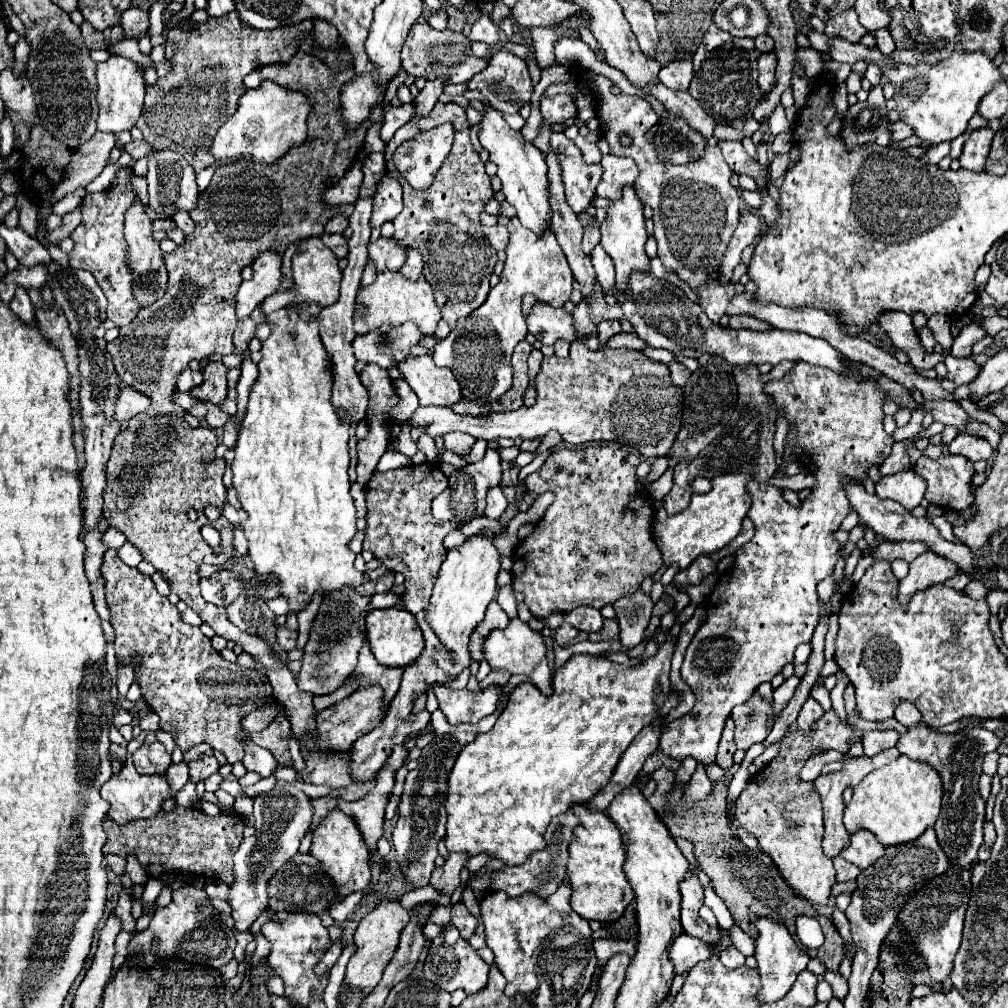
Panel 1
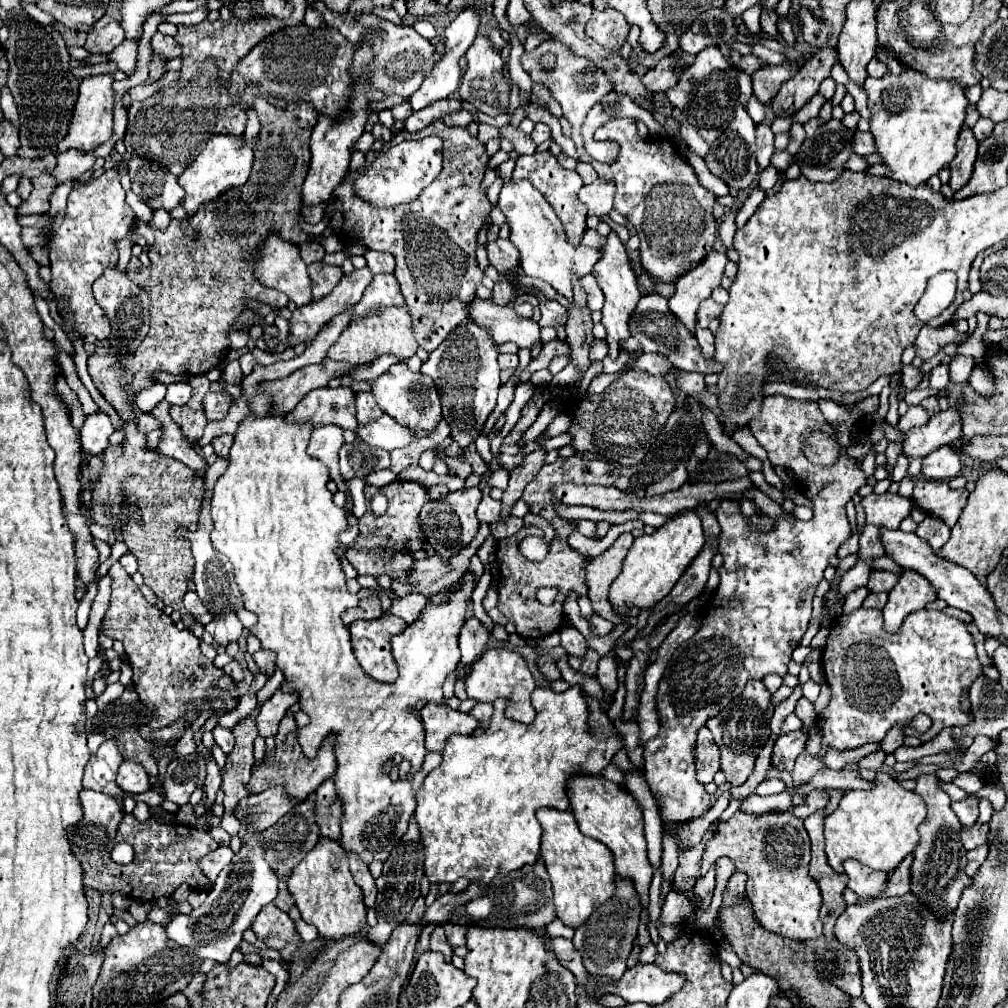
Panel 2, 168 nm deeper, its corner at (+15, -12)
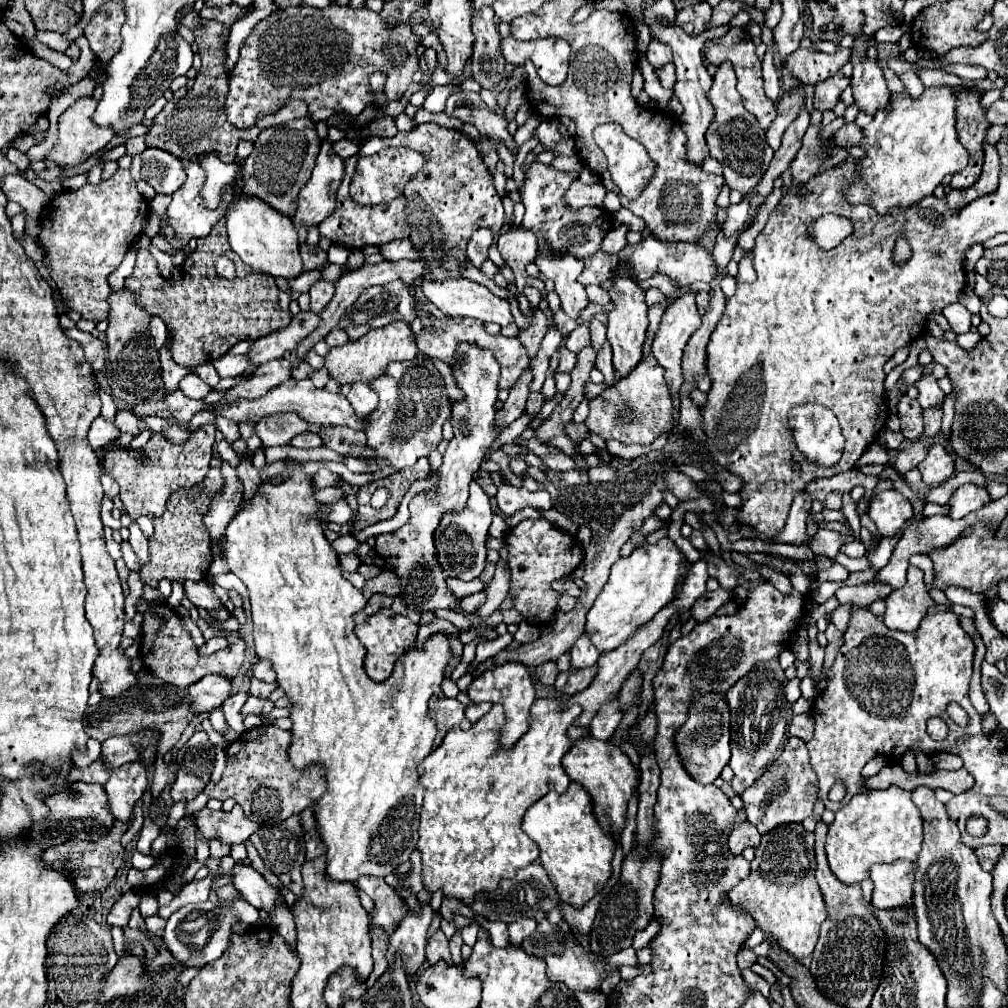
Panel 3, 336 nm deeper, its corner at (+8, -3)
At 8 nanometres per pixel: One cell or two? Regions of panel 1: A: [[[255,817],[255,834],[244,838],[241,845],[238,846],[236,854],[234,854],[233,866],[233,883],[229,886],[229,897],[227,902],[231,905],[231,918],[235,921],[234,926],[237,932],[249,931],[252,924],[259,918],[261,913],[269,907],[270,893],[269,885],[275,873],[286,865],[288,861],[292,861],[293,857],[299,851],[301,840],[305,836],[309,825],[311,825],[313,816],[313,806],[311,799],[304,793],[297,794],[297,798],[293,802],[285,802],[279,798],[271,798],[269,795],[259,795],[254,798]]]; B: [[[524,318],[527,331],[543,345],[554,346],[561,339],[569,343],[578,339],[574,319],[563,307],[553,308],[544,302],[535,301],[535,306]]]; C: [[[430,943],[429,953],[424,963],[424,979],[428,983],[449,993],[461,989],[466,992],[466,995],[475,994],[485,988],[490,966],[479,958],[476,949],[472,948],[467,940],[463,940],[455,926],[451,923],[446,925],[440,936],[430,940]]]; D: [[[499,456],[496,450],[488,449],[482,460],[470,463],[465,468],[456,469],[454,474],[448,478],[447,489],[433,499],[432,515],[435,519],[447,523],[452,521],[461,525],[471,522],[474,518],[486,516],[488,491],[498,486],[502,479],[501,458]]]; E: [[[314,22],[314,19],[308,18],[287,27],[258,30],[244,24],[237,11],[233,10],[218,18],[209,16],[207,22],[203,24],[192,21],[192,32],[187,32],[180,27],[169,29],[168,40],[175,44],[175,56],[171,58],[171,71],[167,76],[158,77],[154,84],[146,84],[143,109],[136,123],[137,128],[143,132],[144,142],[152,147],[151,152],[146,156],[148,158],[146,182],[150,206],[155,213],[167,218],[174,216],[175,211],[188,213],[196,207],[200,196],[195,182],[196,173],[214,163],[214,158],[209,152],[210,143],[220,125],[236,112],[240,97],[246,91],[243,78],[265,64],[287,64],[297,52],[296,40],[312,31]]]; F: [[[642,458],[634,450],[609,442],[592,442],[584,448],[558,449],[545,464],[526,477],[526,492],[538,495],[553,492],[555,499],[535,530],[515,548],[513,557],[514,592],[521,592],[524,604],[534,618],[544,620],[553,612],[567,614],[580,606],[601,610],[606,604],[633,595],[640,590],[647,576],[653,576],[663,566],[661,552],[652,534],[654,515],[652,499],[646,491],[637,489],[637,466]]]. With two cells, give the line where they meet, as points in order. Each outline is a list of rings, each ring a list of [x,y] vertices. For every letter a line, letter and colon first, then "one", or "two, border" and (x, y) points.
A: one
B: one
C: one
D: one
E: two, border (152, 149), (173, 149), (177, 151), (196, 172)
F: one

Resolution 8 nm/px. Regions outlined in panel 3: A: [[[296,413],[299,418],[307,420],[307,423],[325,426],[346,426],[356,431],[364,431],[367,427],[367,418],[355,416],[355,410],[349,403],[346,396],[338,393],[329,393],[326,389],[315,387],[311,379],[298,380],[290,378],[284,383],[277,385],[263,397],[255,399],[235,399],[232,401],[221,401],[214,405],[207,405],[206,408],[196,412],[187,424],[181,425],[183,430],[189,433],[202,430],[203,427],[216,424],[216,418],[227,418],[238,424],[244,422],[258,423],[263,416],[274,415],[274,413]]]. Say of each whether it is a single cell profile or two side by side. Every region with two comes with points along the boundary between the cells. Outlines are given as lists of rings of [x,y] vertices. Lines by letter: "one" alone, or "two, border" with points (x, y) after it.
A: one

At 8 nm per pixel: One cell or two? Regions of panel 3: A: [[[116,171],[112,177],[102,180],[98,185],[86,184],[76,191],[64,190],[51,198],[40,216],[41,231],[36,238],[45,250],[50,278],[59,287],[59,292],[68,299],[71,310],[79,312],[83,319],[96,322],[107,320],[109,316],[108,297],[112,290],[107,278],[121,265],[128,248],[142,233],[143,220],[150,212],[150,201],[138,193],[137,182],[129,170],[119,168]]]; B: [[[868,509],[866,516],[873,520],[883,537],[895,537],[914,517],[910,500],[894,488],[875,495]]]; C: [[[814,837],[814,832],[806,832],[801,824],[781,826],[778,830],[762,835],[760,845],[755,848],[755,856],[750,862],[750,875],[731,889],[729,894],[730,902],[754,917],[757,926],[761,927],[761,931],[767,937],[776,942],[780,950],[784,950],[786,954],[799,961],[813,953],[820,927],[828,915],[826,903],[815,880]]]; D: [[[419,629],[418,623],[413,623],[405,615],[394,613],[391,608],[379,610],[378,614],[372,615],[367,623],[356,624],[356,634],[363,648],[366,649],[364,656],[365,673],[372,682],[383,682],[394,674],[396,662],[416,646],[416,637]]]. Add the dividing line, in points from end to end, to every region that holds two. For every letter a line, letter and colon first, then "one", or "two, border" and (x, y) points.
A: one
B: one
C: one
D: one

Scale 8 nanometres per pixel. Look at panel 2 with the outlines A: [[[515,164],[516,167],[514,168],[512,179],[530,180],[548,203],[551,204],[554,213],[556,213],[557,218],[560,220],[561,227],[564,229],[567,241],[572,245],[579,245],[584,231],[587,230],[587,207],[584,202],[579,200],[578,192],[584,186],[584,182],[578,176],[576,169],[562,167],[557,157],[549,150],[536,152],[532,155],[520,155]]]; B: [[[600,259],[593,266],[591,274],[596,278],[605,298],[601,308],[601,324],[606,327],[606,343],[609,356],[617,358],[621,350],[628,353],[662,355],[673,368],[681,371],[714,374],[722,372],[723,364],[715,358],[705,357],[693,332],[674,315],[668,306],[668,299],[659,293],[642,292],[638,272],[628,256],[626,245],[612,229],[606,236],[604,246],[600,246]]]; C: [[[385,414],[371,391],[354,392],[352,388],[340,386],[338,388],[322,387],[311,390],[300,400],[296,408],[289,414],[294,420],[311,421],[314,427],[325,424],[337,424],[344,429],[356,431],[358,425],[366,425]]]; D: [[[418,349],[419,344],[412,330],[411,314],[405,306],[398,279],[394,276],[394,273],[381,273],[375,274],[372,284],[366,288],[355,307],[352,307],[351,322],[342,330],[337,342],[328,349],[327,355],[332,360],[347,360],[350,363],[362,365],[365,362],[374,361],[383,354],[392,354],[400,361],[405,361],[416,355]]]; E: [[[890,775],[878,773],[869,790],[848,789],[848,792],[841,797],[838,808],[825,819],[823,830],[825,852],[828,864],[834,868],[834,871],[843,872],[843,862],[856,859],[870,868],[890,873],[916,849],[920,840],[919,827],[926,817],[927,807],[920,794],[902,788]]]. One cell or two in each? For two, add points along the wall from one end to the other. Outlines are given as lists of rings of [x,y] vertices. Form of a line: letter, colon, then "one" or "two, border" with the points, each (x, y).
A: one
B: two, border (643, 292), (628, 317), (628, 336), (619, 343), (621, 349)
C: two, border (357, 394), (354, 398), (354, 405), (356, 408), (356, 421), (359, 424)
D: two, border (404, 305), (384, 306), (372, 316), (365, 315), (351, 319)
E: one

